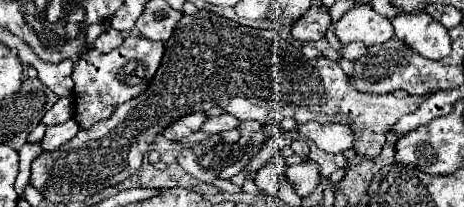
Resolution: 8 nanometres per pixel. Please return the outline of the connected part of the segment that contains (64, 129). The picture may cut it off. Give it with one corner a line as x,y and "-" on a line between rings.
68,119
60,125
50,125
50,127
46,127
46,135
42,139
42,149
44,151
54,151
60,145
64,145
66,141
70,141
72,137
76,137
78,131
80,131
80,127
74,119

